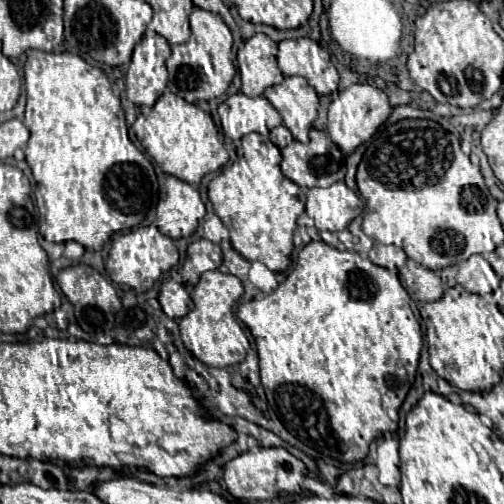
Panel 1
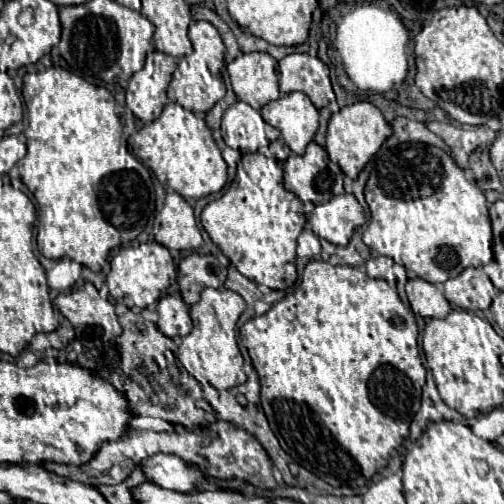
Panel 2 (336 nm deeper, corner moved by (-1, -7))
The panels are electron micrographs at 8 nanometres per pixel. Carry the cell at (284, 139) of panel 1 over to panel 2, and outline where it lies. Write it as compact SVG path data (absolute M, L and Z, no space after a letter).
M277 138L275 142L271 142L271 146L269 146L268 149L269 155L281 162L291 156L291 150L289 150L289 146L283 142L283 138Z

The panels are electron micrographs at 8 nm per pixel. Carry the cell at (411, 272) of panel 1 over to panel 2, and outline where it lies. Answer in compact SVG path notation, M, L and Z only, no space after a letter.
M413 278L407 282L405 290L409 305L416 315L443 318L451 310L451 304L443 296L443 288L439 284Z

